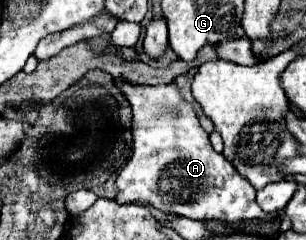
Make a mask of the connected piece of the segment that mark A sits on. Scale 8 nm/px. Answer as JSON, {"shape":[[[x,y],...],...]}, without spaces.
{"shape":[[[115,79],[133,107],[133,157],[119,171],[117,203],[145,201],[159,211],[187,219],[243,221],[263,219],[265,213],[255,201],[255,187],[219,153],[213,151],[207,133],[189,103],[183,101],[175,83],[133,85]]]}

